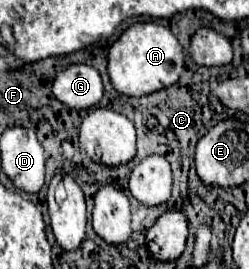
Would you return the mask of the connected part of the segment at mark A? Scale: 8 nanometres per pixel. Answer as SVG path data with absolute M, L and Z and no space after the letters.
M155 22L129 26L109 48L109 78L117 92L125 96L145 96L173 86L185 68L183 46L177 36Z

